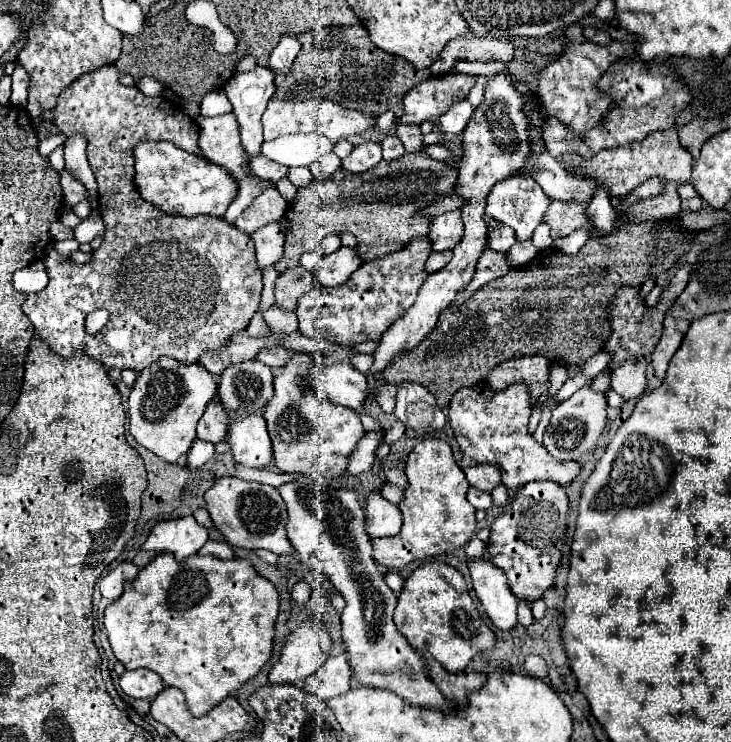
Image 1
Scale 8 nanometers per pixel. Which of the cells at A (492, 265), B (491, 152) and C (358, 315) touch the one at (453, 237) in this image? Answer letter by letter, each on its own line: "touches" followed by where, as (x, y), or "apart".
A: apart
B: touches (463, 229)
C: touches (430, 242)

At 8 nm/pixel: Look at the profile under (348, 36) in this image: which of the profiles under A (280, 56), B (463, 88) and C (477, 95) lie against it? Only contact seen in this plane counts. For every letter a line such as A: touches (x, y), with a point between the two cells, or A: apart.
A: touches (295, 56)
B: touches (407, 93)
C: apart

